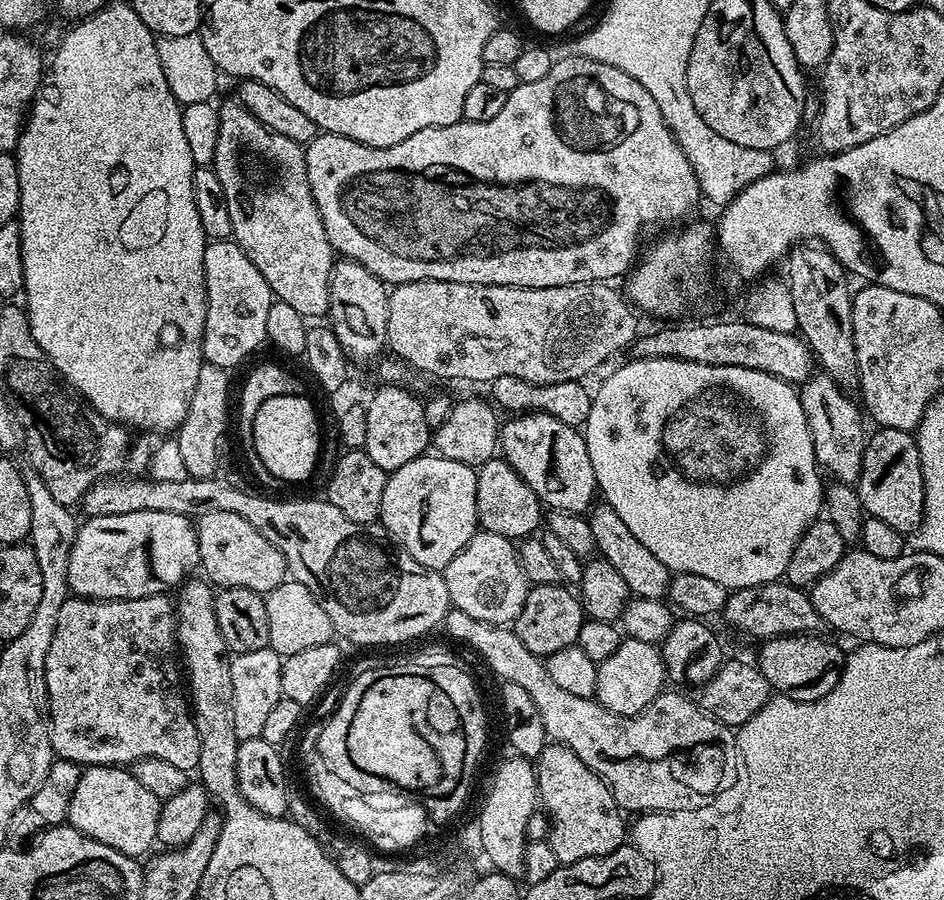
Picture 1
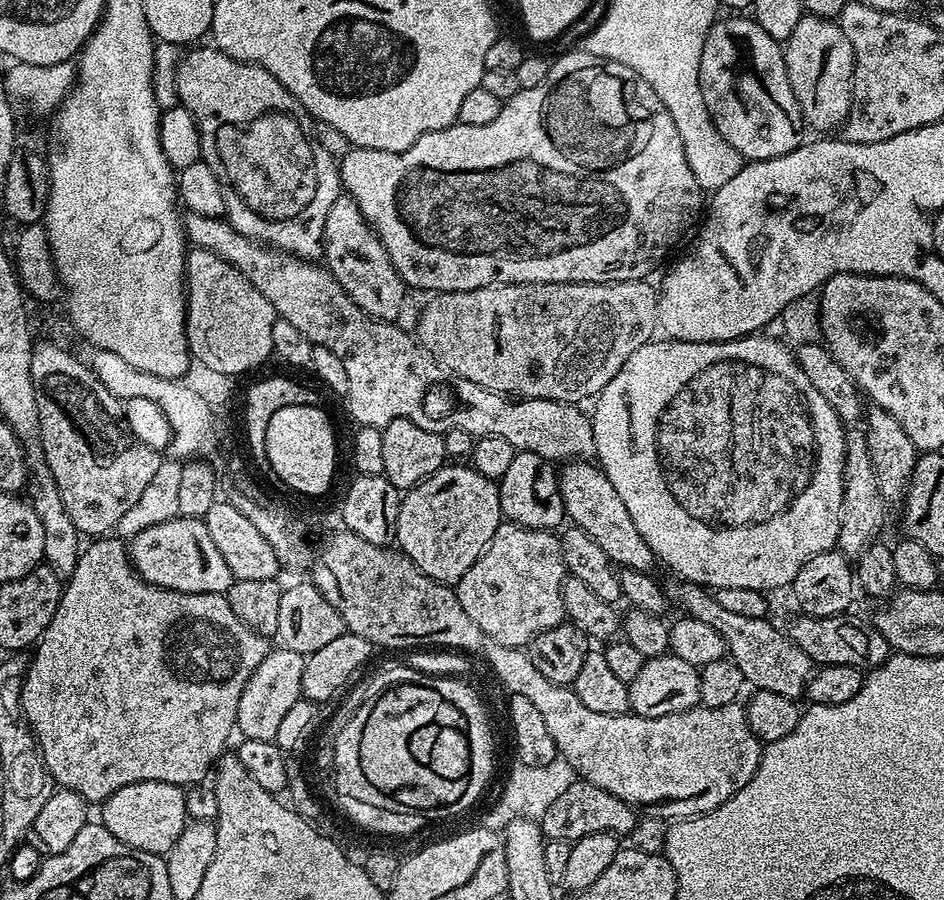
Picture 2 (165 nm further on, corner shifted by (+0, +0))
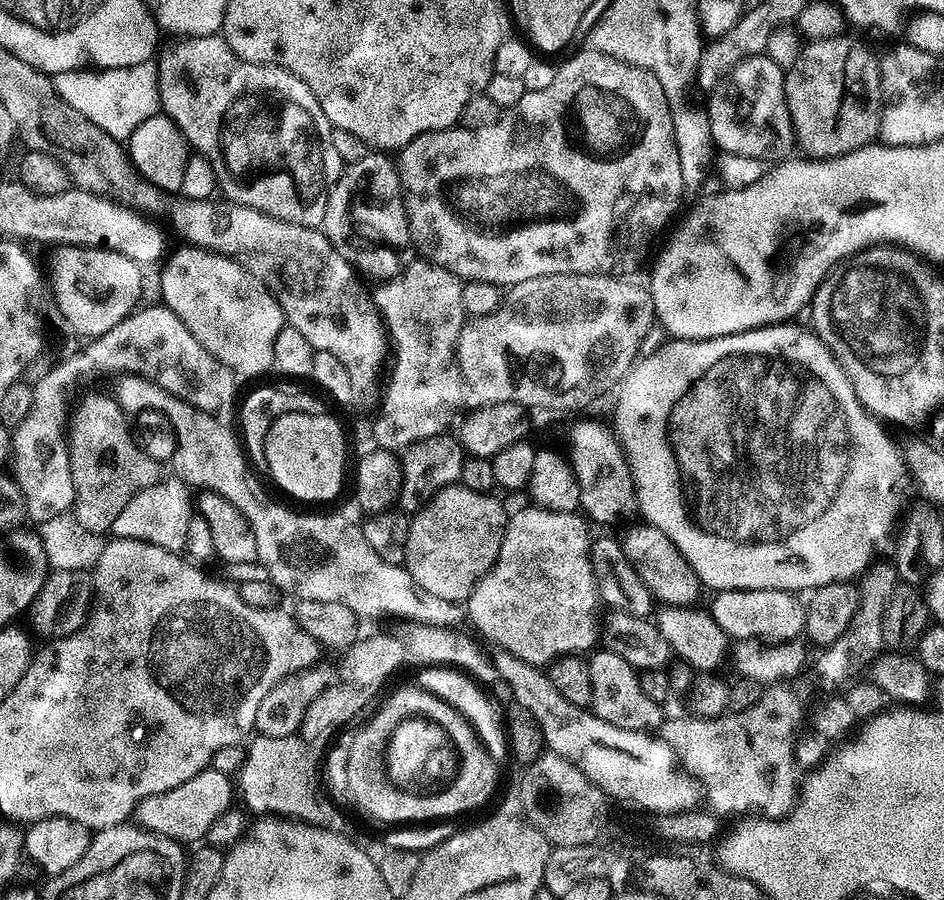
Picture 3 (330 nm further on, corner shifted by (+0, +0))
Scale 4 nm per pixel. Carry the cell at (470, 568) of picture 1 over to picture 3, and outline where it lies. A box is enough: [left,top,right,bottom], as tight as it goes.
[466,506,598,666]

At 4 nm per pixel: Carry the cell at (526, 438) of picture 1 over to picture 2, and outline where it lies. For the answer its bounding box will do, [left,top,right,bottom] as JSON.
[558,458,657,572]

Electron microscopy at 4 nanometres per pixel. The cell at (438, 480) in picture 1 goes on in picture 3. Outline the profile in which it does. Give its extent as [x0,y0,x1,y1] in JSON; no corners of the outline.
[403,483,509,604]

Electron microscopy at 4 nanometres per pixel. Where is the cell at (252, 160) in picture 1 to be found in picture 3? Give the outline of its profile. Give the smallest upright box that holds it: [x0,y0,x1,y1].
[154,34,342,228]

